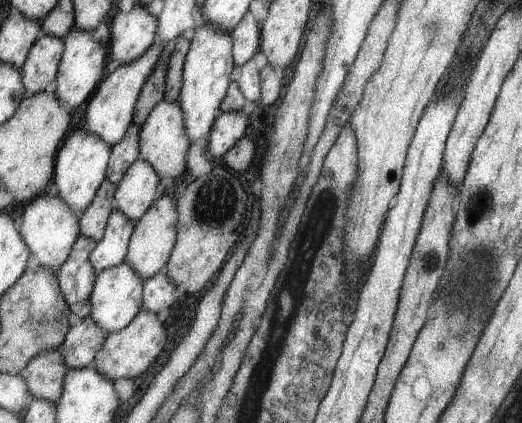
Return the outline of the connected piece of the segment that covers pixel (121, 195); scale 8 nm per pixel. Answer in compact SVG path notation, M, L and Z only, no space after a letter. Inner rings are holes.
M138 158L116 185L116 209L131 220L138 221L146 215L148 207L155 203L158 183L160 176L155 167L149 161Z

